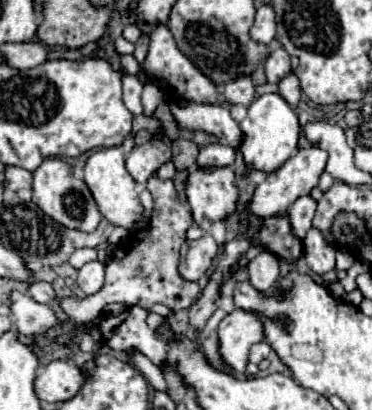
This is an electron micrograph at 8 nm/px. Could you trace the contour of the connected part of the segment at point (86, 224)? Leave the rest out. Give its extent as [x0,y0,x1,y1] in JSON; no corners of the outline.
[32,158,102,232]

